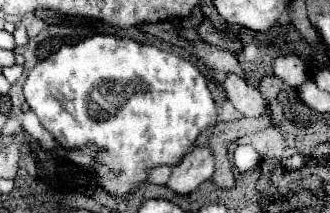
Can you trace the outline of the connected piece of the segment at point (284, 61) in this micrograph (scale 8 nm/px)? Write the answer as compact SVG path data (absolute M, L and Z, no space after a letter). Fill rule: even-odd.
M280 56L274 60L274 74L284 80L286 84L298 88L300 84L304 84L308 80L306 74L306 66L300 58L296 56Z

